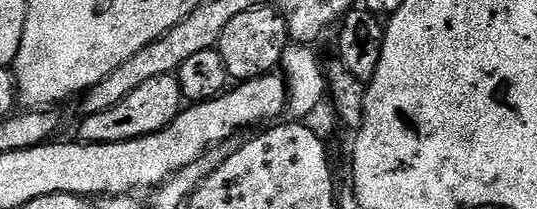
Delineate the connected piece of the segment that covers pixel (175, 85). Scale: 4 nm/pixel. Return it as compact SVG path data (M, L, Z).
M177 75L152 78L144 86L136 86L124 102L116 102L112 110L85 117L78 128L77 139L87 144L107 144L108 142L128 142L132 138L147 136L164 130L177 118L184 107L182 91Z

